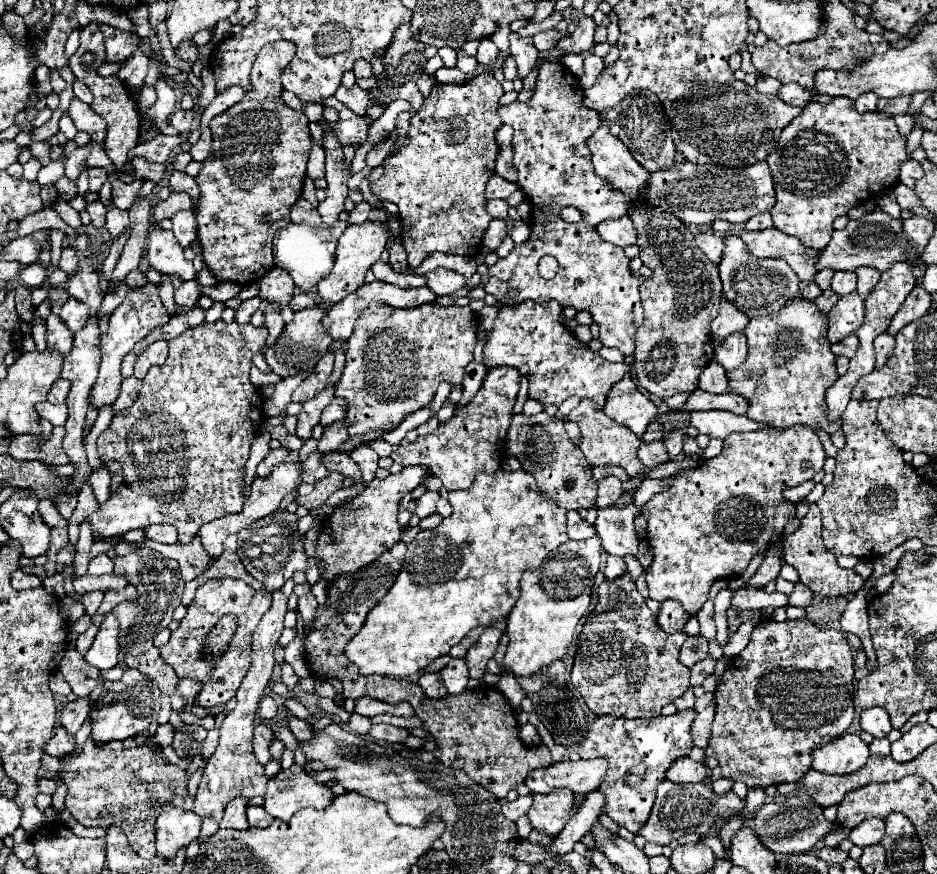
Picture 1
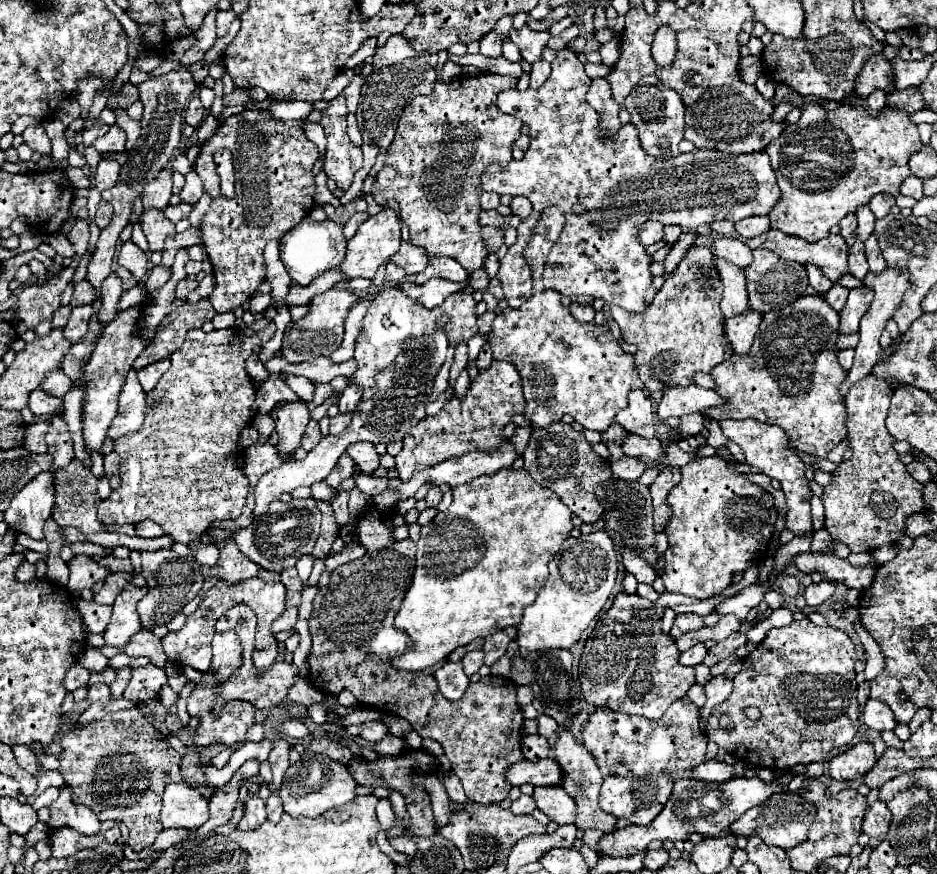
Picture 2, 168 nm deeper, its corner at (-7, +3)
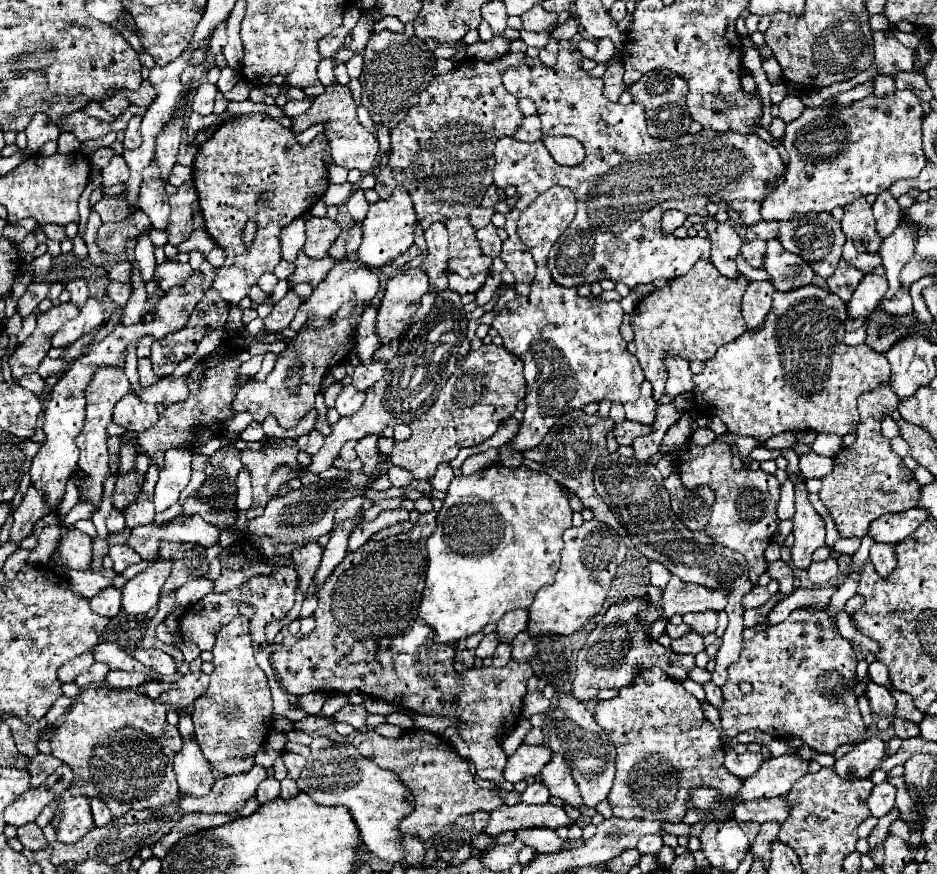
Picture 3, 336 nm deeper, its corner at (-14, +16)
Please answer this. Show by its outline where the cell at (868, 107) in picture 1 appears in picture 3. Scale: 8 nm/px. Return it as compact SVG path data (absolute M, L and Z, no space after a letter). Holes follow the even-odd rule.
M879 74L875 80L873 80L873 94L875 96L887 96L887 94L891 94L891 92L895 92L895 82L893 82L893 78L891 76L887 76L887 74Z

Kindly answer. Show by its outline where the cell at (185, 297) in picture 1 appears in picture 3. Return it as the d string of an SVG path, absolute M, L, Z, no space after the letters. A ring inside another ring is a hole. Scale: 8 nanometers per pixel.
M163 262L157 270L155 270L155 280L159 282L159 290L167 292L169 288L177 286L179 282L183 284L191 274L191 266L189 264L181 264L181 262Z

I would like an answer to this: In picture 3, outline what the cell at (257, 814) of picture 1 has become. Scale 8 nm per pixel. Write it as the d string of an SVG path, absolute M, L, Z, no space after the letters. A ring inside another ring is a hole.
M291 778L281 780L281 798L283 798L283 800L291 800L291 798L295 798L299 792L301 792L301 788L297 786L295 780L291 780Z

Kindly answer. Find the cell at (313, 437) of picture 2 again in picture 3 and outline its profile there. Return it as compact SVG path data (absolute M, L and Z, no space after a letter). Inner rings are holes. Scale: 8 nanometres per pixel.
M311 430L309 432L309 444L307 444L307 448L305 448L305 454L307 456L315 456L315 452L319 452L319 448L323 446L323 434L319 434L317 430Z

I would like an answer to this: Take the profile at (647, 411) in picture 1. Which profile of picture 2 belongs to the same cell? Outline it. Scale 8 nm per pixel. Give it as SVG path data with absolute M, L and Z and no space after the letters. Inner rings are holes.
M634 389L628 397L628 407L620 409L620 413L614 417L616 423L620 423L626 431L640 435L640 437L654 437L654 411L652 401L642 389Z

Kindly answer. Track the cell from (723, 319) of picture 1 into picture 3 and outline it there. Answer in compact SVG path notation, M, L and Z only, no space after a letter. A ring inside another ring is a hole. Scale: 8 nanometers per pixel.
M707 216L703 220L703 228L709 234L709 240L713 244L711 248L711 262L713 266L727 278L739 278L739 270L735 266L735 256L741 248L741 238L733 230L729 222L717 222L713 216Z

